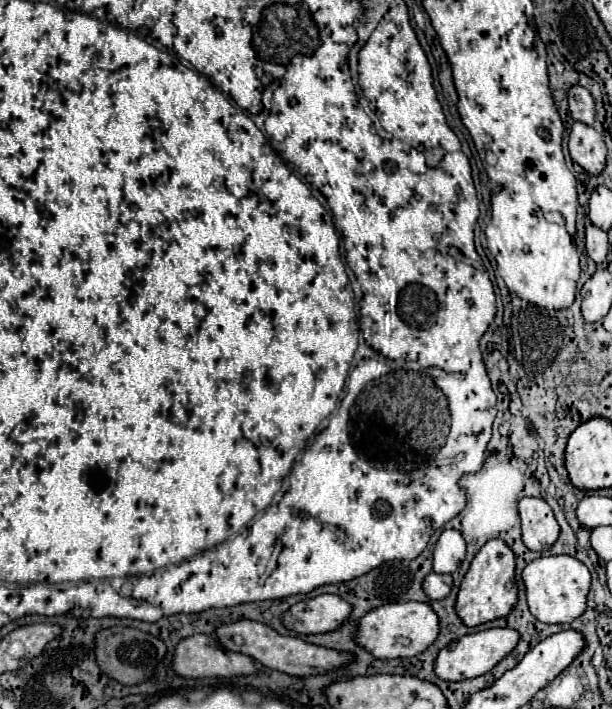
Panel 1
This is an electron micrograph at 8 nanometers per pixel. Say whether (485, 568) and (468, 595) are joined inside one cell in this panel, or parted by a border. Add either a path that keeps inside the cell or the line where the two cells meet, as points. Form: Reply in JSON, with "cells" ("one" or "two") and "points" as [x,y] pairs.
{"cells":"one","points":[[481,588]]}

